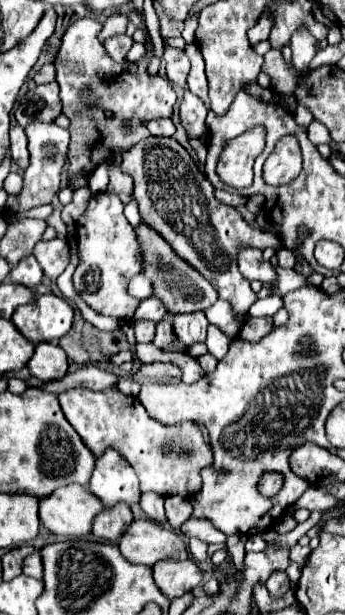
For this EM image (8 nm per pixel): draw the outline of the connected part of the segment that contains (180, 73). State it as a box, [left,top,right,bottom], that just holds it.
[164,47,190,87]

